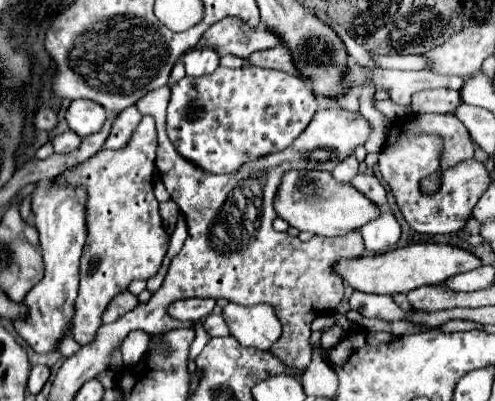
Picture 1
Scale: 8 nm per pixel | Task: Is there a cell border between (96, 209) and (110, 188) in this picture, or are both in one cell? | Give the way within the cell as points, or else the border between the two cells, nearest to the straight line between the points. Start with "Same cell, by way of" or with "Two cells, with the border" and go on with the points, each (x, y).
Same cell, by way of (107, 199)

